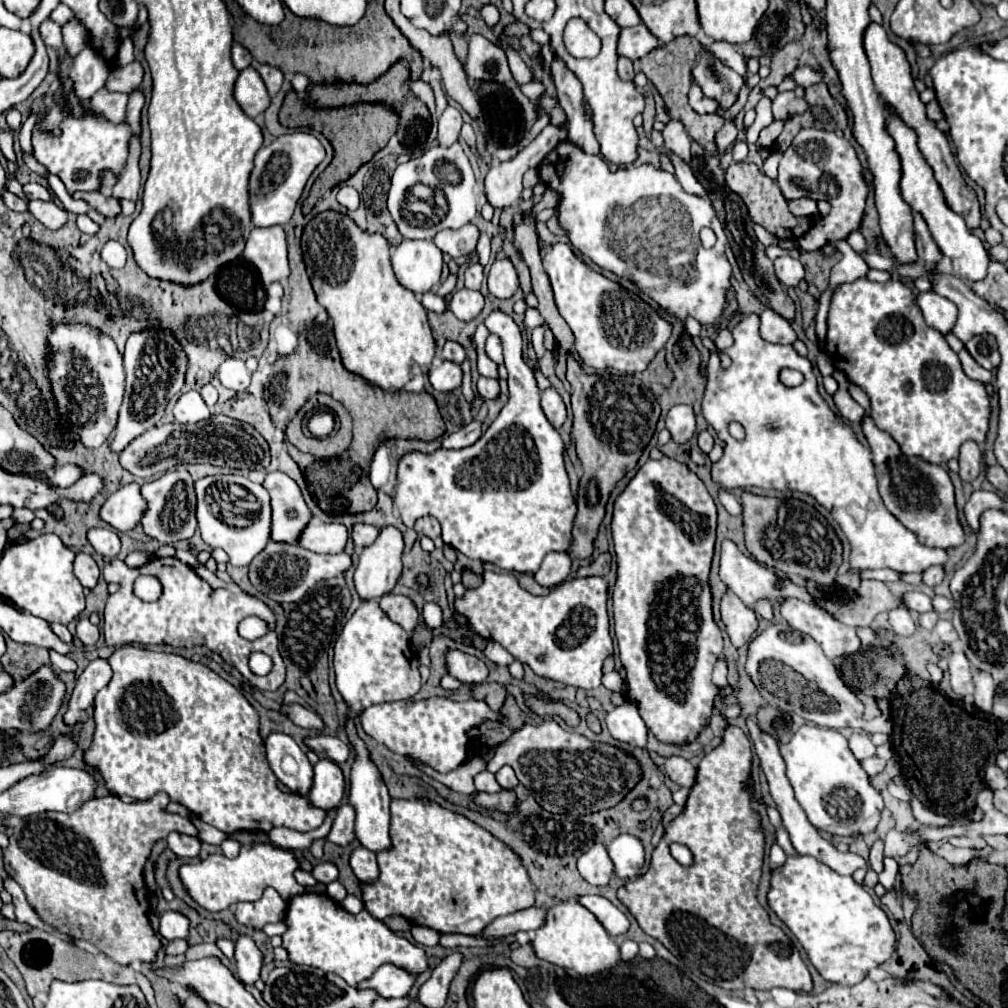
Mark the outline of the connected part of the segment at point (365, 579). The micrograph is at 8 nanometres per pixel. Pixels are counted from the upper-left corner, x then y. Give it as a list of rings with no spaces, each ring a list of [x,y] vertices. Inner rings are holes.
[[[395,526],[381,528],[377,540],[361,550],[355,570],[355,588],[363,600],[393,590],[403,568],[401,554],[403,536]]]

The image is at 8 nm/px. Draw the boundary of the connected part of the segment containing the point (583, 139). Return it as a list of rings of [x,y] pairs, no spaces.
[[[553,58],[551,74],[557,86],[557,102],[569,120],[569,140],[587,154],[599,154],[599,142],[593,132],[591,108],[585,102],[579,78],[567,68],[561,58]]]

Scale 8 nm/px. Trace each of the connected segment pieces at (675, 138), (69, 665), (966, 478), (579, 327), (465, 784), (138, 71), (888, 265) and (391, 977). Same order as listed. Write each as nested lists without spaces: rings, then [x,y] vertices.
[[[671,120],[665,130],[663,130],[663,138],[665,138],[665,152],[673,152],[677,154],[683,162],[691,160],[689,148],[691,148],[691,138],[685,132],[683,124],[677,120]]]
[[[49,652],[51,654],[51,666],[57,670],[57,672],[75,672],[77,670],[77,664],[75,660],[71,660],[69,656],[63,656],[63,654],[57,654],[57,652]]]
[[[965,442],[959,454],[959,476],[963,482],[973,482],[981,472],[981,448],[975,442]]]
[[[563,242],[553,244],[551,252],[543,256],[543,268],[549,274],[557,310],[573,332],[573,338],[575,338],[573,350],[579,354],[579,360],[585,366],[591,366],[595,370],[615,368],[623,374],[643,372],[647,368],[647,364],[653,360],[653,356],[665,346],[667,338],[671,336],[671,326],[649,304],[645,304],[639,296],[621,288],[617,282],[611,282],[603,274],[589,268],[583,260],[579,260],[573,254],[573,250],[567,244],[563,244]]]
[[[477,756],[477,758],[473,758],[473,762],[469,762],[469,764],[463,764],[463,766],[455,768],[455,770],[451,770],[451,772],[447,772],[447,774],[439,774],[439,772],[433,770],[431,766],[423,764],[421,760],[413,760],[413,762],[415,762],[415,766],[417,766],[421,772],[425,772],[427,776],[431,776],[433,780],[439,780],[439,782],[443,782],[447,788],[451,788],[451,790],[455,790],[455,792],[463,792],[463,794],[473,794],[473,792],[475,792],[473,776],[475,776],[477,772],[485,770],[485,766],[487,766],[487,764]]]
[[[131,62],[123,68],[117,68],[109,74],[109,80],[105,84],[105,88],[109,92],[125,92],[125,90],[133,90],[143,78],[143,68],[139,62]]]
[[[863,252],[861,254],[865,258],[865,262],[871,266],[871,268],[877,268],[877,270],[887,270],[887,272],[893,272],[895,270],[895,262],[887,256],[871,256],[871,252]]]
[[[383,964],[367,984],[359,984],[359,988],[373,988],[385,998],[403,998],[409,994],[415,984],[415,974],[399,968],[395,964]]]

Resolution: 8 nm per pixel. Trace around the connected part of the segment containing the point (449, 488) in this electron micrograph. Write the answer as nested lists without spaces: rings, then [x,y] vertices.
[[[491,312],[485,326],[503,342],[509,372],[507,404],[481,438],[467,448],[403,454],[393,502],[407,528],[413,528],[415,520],[425,514],[435,516],[443,528],[443,542],[467,558],[493,562],[517,574],[533,574],[549,552],[569,548],[577,506],[563,466],[565,446],[539,406],[539,388],[521,352],[519,326],[503,312]]]

